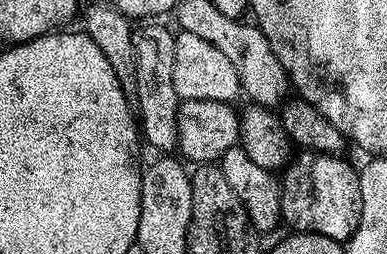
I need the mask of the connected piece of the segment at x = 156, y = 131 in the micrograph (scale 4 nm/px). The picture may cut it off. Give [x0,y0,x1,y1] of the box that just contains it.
[132,22,178,154]

